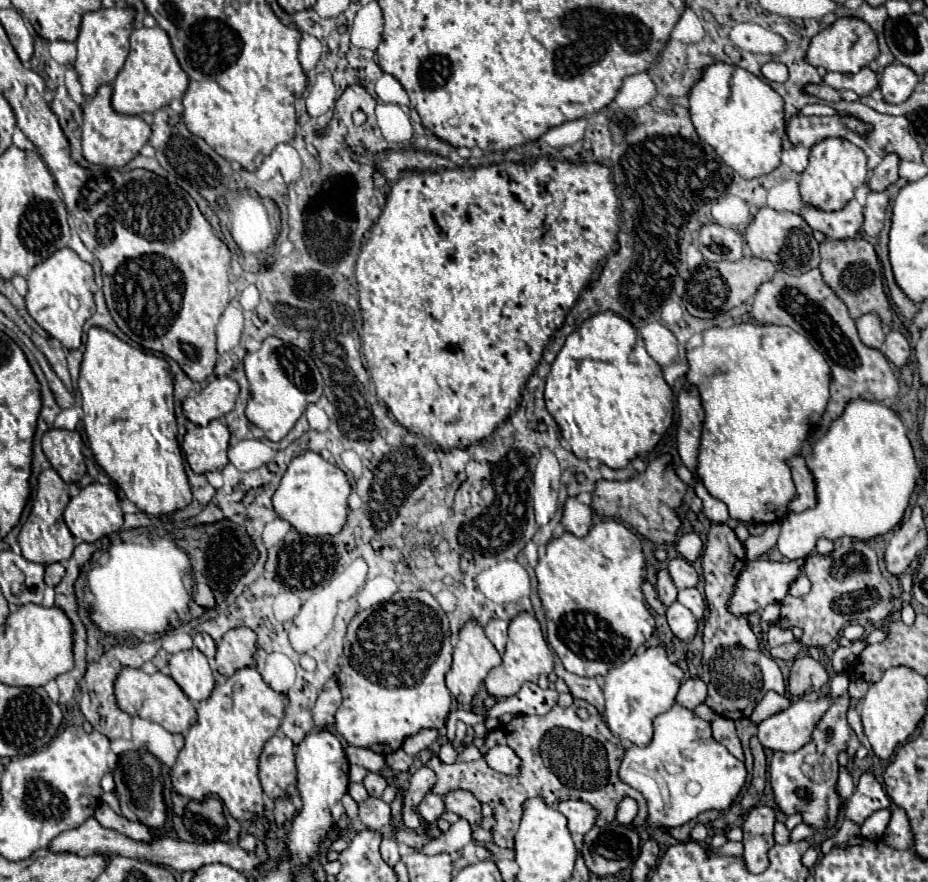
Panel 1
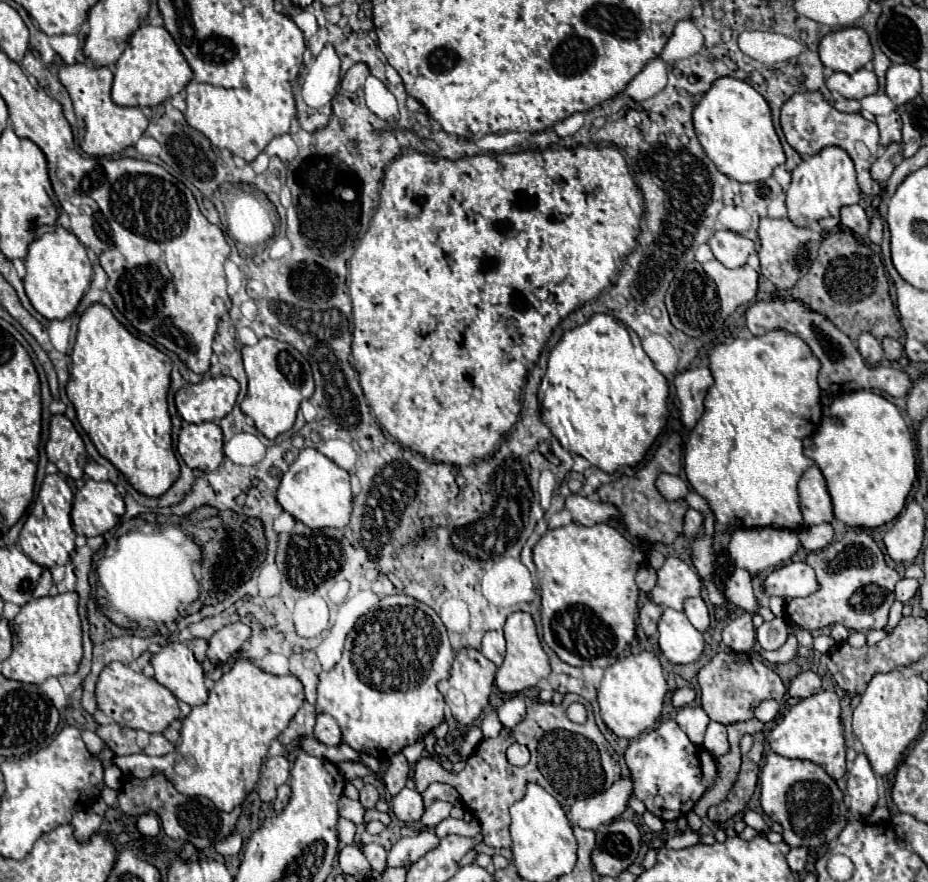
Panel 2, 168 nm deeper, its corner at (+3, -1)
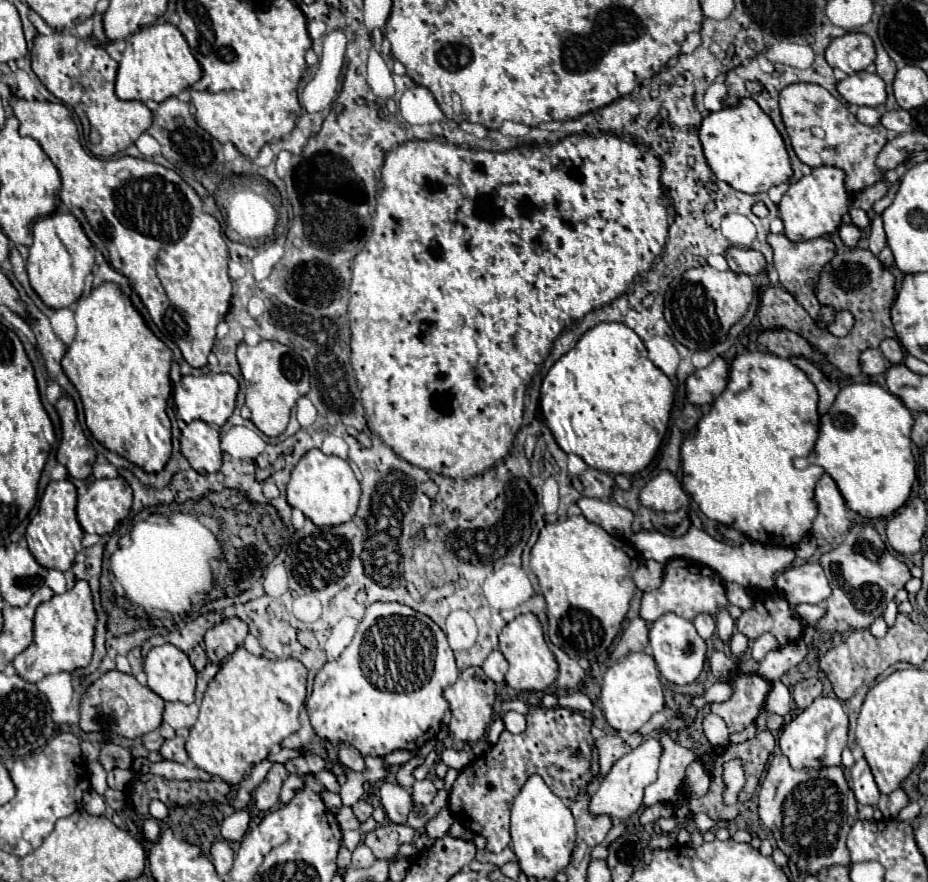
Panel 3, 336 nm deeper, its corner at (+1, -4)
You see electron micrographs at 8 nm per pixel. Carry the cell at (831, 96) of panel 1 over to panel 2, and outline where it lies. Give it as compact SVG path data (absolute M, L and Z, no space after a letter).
M837 99L833 103L833 107L843 111L843 113L859 113L859 109L861 109L859 101L855 101L855 99Z

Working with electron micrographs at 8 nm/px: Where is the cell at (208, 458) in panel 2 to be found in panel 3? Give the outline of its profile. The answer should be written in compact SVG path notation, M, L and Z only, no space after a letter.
M193 420L181 430L181 454L199 474L211 474L221 468L219 432L203 420Z

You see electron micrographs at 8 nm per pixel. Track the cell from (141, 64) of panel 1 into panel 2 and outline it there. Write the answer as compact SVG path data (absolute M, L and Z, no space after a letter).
M141 25L129 39L123 55L115 63L113 101L121 107L155 107L177 95L193 77L191 67L165 27Z

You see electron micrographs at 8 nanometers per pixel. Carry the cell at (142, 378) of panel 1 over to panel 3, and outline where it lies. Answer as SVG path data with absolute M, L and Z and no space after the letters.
M103 282L95 286L89 296L81 296L75 302L75 324L77 334L73 342L67 346L61 364L69 380L79 390L87 428L105 448L131 460L145 472L163 470L171 456L171 422L165 412L167 398L171 394L169 346L153 334L145 318L131 304L129 296L123 294L119 284L115 282Z

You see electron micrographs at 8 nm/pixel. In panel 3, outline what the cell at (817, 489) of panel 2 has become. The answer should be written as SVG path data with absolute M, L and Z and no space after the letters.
M823 474L815 486L815 500L819 504L819 514L813 522L813 536L835 538L849 530L849 516L845 498L841 496L835 480L829 474Z

